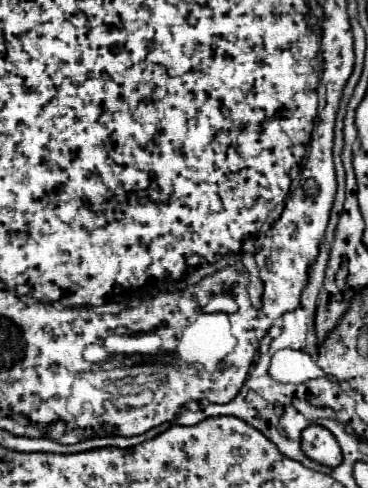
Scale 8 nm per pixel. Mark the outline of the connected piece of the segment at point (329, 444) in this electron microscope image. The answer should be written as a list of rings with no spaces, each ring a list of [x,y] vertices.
[[[309,425],[303,431],[303,437],[301,437],[301,449],[309,459],[313,459],[313,461],[317,461],[321,465],[339,467],[343,463],[339,443],[331,435],[331,431],[327,431],[325,427]]]

